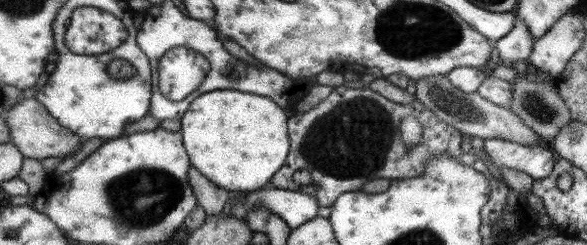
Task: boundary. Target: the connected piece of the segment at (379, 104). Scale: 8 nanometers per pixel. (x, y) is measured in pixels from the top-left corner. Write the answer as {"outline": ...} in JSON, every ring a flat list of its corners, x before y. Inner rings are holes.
{"outline":[[336,86,322,102,302,113,292,114,288,119,288,135,292,142,288,153,288,161,280,167,278,177,274,177,272,186,278,189,294,190,314,194,322,207,332,207,334,201,343,193,358,191,364,183,374,179,410,179,424,172,426,164,434,156,450,154,458,162,472,166,482,172,490,181,490,199,482,207,482,223,494,225,498,222,506,205,509,184,492,175,492,171,478,155,465,153,460,148,463,133,453,125,446,125,441,118,428,109,418,99,408,105,400,105,390,101,382,94,367,88,352,89],[404,117,416,117,423,131,420,142,416,146,408,146,401,135,401,122],[304,168,312,184,298,187,290,177,294,171]]}

